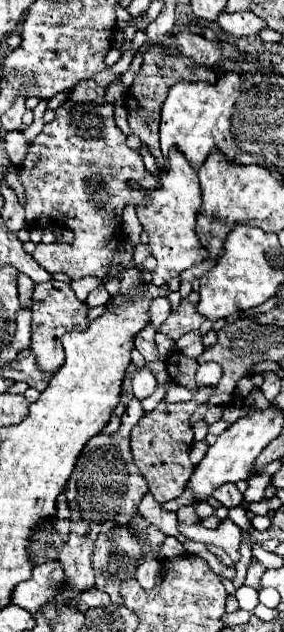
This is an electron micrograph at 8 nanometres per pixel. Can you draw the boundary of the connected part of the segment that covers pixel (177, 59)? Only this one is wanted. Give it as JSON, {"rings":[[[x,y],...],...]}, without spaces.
{"rings":[[[157,47],[149,49],[143,55],[143,65],[139,69],[139,73],[135,75],[131,87],[125,91],[123,99],[125,99],[125,109],[127,109],[127,121],[131,127],[131,133],[137,135],[141,139],[141,143],[151,151],[151,155],[155,157],[157,165],[165,165],[165,159],[161,155],[159,149],[159,111],[163,101],[167,99],[169,87],[173,87],[177,81],[207,81],[207,83],[215,83],[215,73],[211,67],[201,67],[197,63],[193,63],[189,57],[183,55],[175,55],[175,57],[167,57],[163,55]]]}

